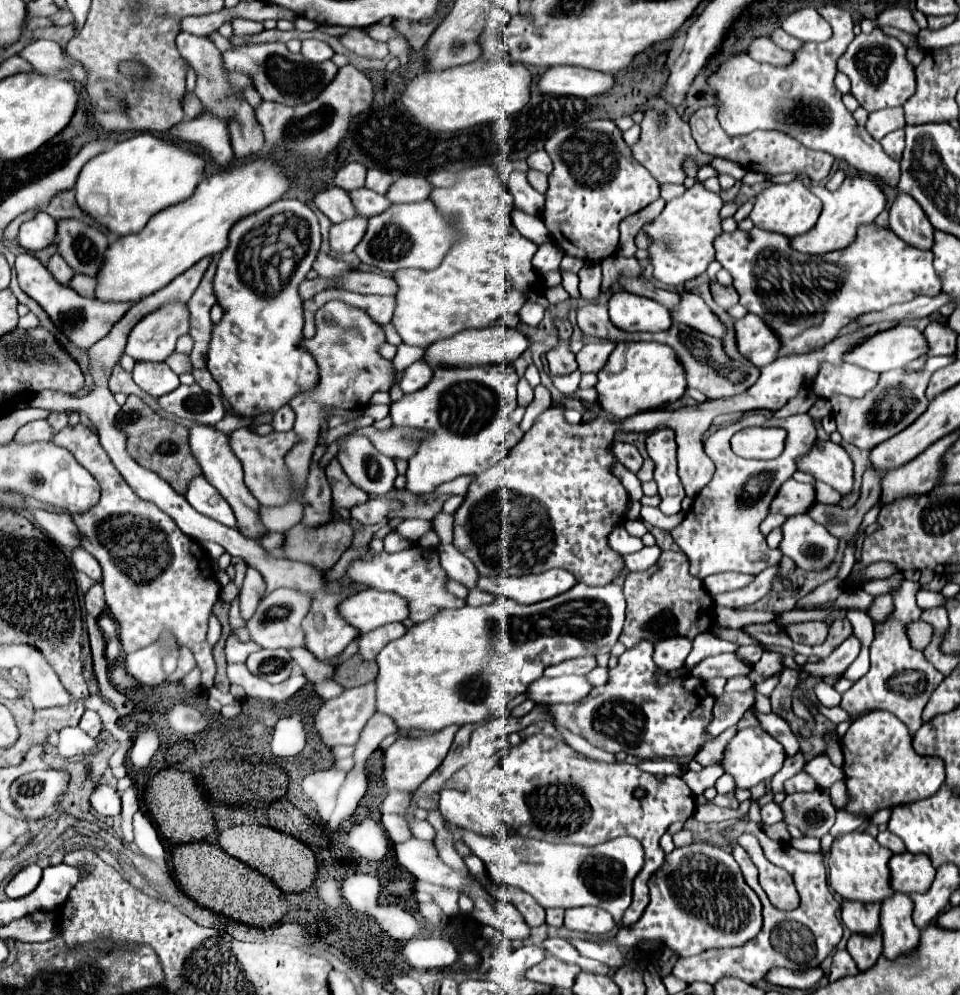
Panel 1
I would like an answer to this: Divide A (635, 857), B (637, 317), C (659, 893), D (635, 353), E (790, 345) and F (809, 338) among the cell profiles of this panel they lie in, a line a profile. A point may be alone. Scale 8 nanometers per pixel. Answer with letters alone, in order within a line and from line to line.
A
B
C
D
E F

